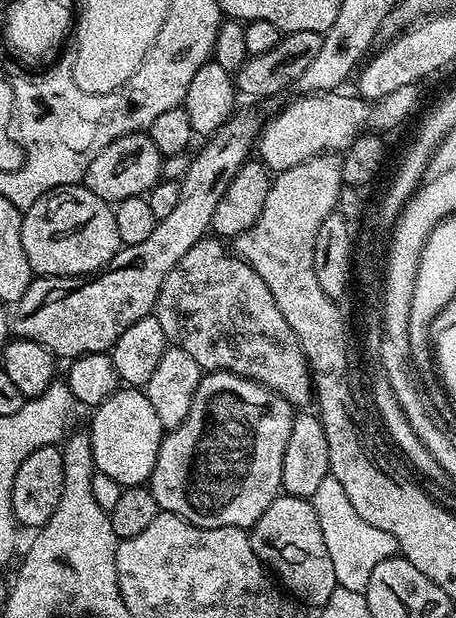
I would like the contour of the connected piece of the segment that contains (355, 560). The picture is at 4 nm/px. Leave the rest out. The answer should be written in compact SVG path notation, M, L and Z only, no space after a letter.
M331 475L322 479L318 491L310 499L314 511L318 515L318 527L322 527L322 539L326 539L326 551L330 551L330 563L334 563L336 584L346 591L363 593L364 588L370 583L370 575L378 563L388 557L397 556L398 550L394 535L386 535L378 527L370 527L358 511L346 499L346 491L342 491L342 483Z

